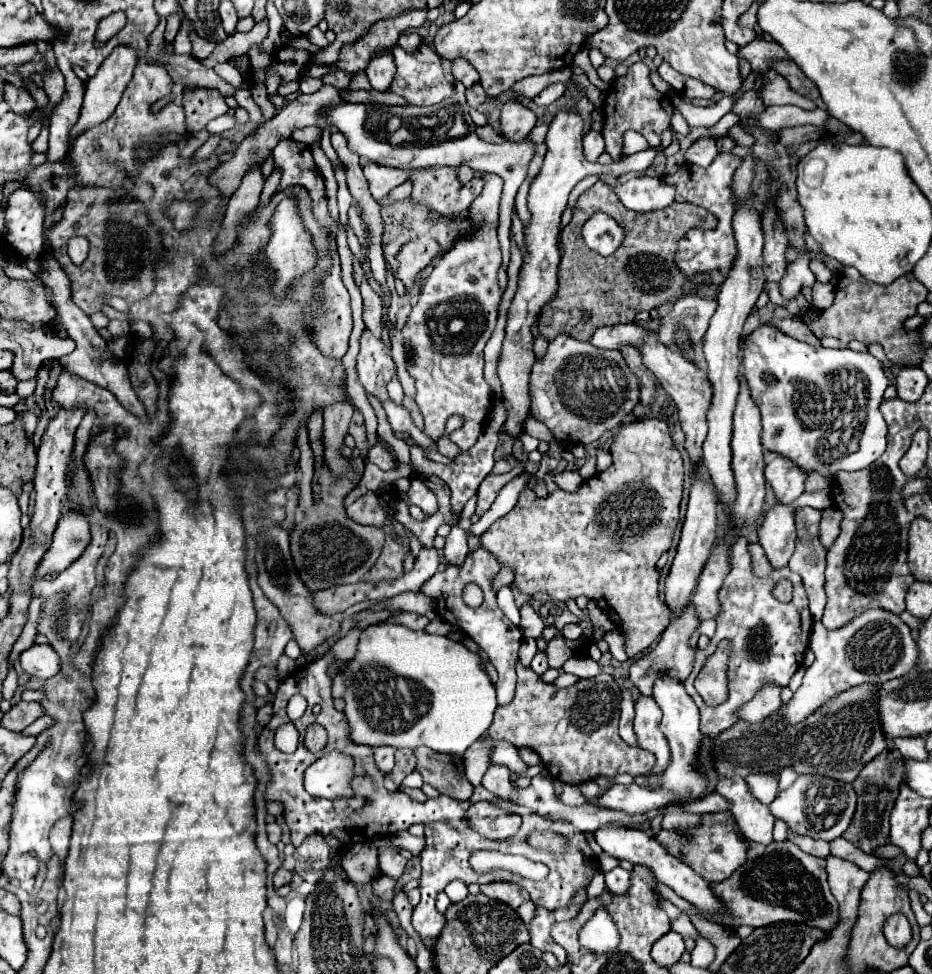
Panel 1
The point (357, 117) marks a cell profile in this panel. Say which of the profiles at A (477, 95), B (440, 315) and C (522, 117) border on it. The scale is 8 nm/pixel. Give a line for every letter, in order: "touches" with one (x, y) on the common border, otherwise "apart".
A: touches (466, 99)
B: touches (498, 225)
C: touches (516, 140)

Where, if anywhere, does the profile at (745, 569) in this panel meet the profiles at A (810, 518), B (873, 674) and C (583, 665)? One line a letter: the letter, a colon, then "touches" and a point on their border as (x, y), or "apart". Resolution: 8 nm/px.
A: touches (805, 591)
B: touches (810, 634)
C: apart

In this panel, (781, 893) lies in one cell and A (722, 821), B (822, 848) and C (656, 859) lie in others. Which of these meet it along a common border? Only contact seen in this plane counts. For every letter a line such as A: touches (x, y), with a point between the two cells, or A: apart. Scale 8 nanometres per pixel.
A: touches (737, 868)
B: touches (805, 851)
C: touches (716, 900)

